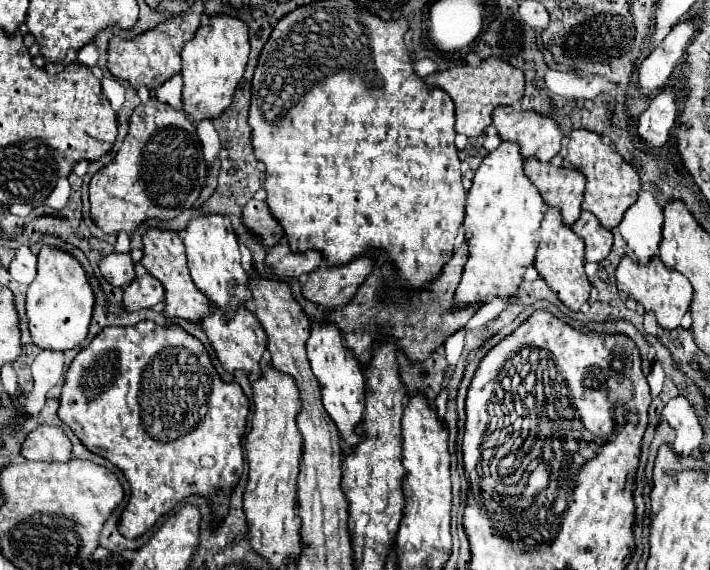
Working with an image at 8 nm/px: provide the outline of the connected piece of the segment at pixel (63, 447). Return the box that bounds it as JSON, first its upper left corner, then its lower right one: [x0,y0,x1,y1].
[21,425,71,461]

